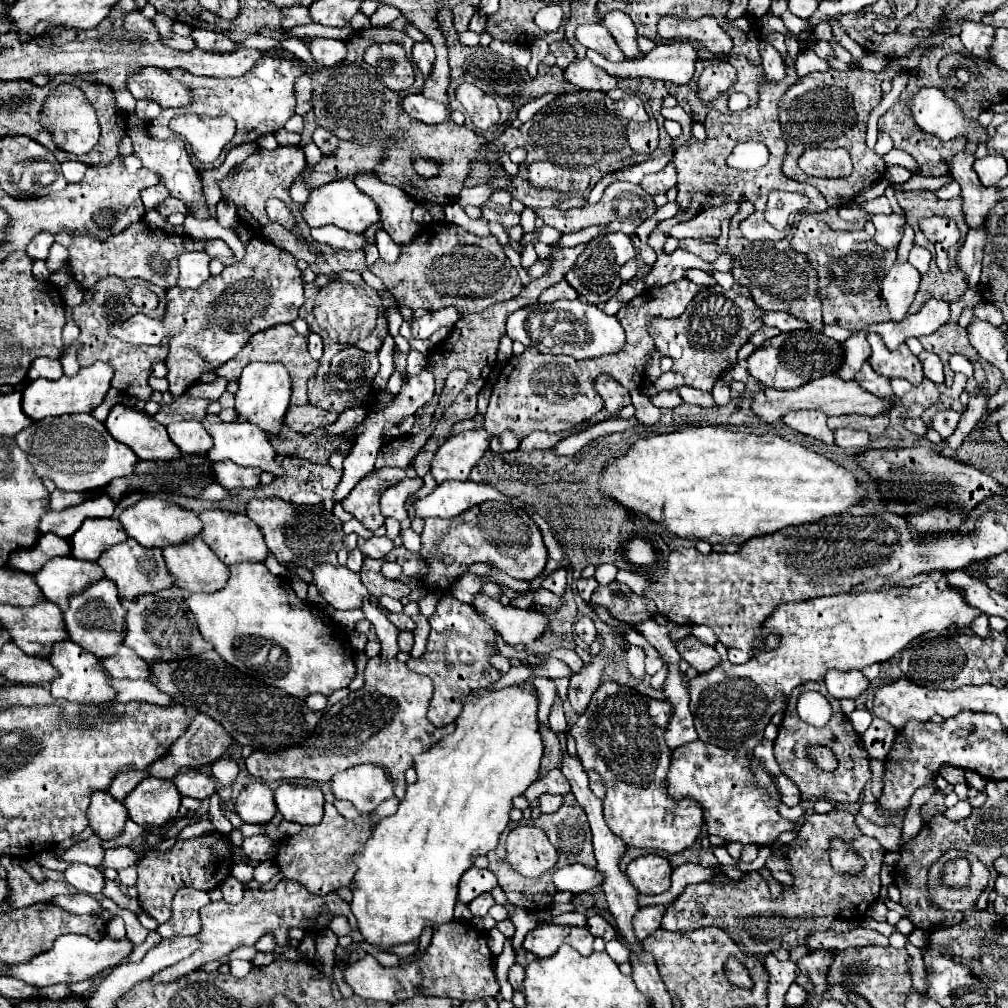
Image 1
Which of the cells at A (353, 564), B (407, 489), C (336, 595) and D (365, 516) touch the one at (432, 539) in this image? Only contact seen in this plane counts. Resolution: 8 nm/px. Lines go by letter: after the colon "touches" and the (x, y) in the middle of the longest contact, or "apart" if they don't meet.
A: touches (362, 565)
B: apart
C: touches (366, 587)
D: apart

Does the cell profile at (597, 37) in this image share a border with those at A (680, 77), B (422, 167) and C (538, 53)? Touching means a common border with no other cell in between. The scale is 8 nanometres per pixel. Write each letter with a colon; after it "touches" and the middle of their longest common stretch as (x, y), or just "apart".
A: touches (605, 57)
B: apart
C: apart

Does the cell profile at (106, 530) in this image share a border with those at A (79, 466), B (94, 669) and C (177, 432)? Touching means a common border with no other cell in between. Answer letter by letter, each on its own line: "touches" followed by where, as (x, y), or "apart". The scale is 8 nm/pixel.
A: apart
B: apart
C: apart

